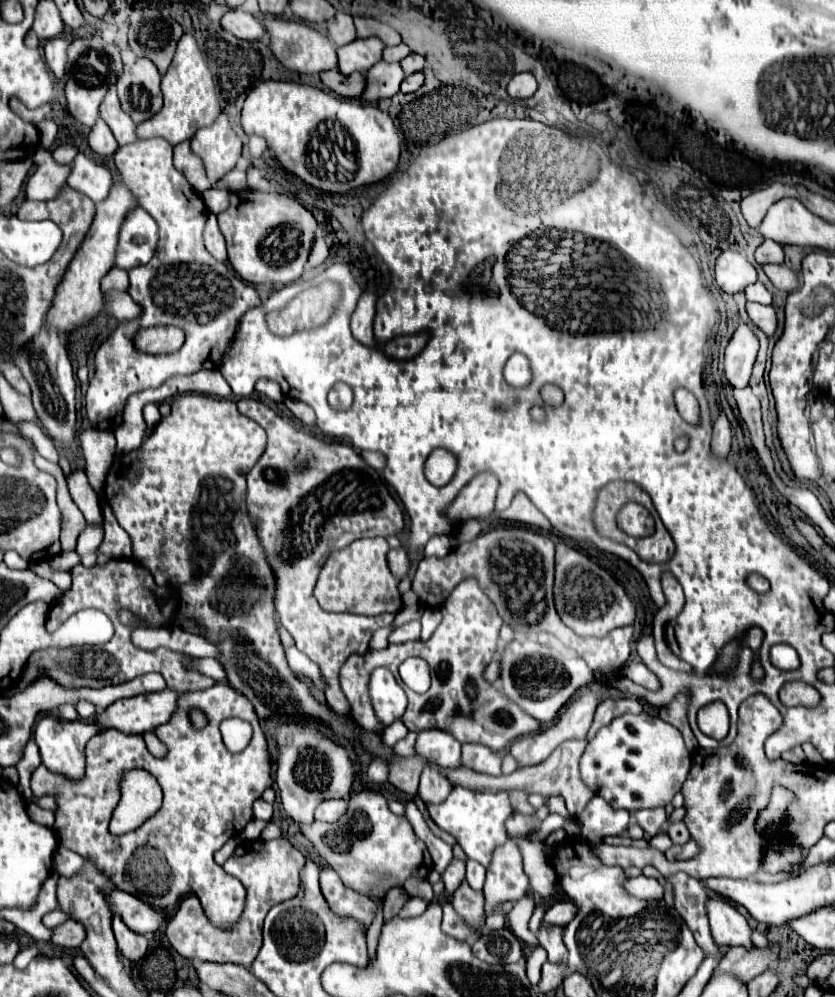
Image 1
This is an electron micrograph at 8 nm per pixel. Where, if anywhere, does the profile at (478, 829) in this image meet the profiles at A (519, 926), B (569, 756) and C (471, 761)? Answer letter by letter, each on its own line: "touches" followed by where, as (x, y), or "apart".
A: apart
B: touches (479, 791)
C: apart

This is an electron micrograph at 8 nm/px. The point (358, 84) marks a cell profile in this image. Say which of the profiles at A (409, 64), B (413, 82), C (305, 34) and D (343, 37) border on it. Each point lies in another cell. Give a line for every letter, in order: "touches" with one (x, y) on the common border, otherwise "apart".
A: apart
B: apart
C: touches (326, 70)
D: apart

